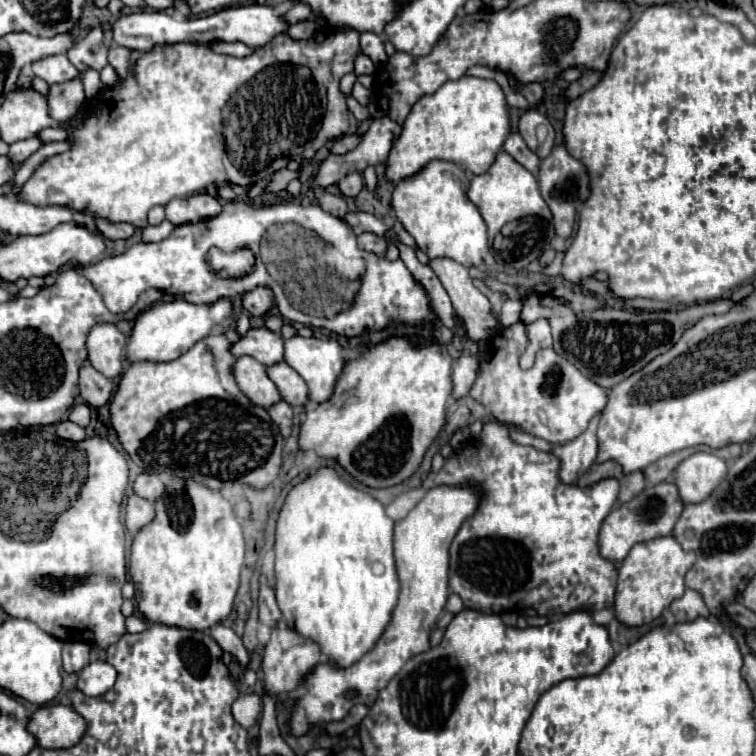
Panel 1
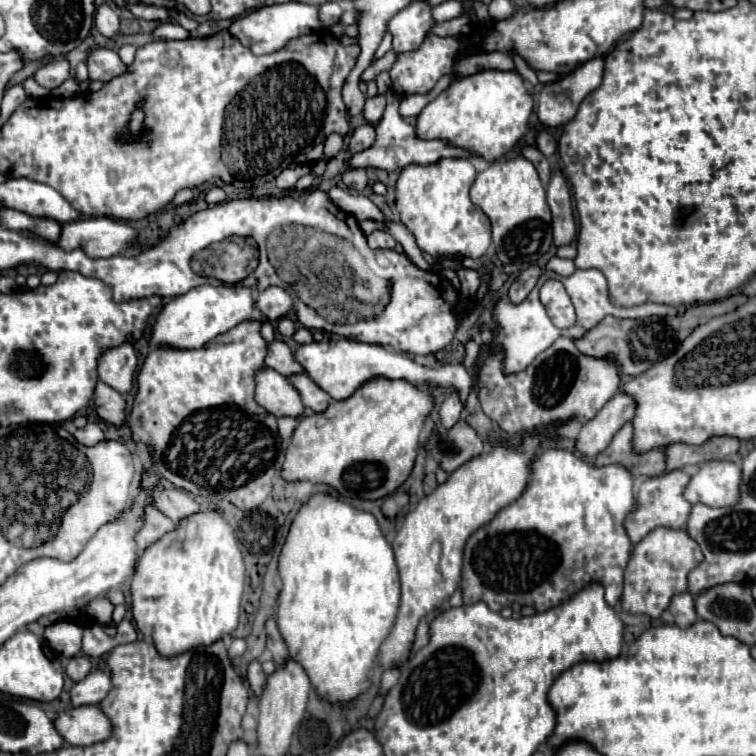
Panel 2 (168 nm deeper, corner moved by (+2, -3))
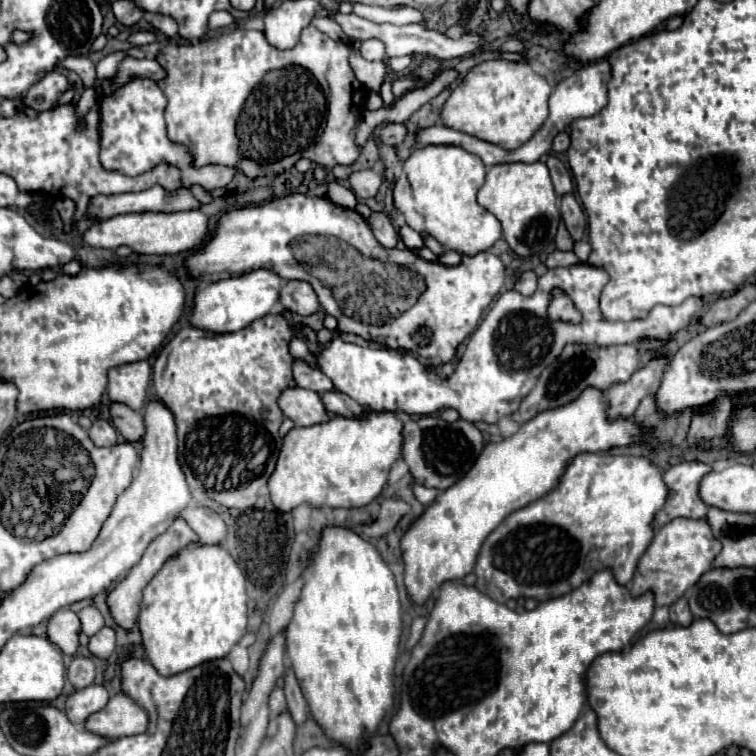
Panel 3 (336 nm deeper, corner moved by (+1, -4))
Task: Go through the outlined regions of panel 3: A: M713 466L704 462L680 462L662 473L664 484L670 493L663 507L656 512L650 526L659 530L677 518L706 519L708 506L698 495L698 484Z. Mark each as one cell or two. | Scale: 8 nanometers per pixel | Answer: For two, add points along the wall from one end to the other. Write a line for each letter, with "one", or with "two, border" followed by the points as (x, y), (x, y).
A: one

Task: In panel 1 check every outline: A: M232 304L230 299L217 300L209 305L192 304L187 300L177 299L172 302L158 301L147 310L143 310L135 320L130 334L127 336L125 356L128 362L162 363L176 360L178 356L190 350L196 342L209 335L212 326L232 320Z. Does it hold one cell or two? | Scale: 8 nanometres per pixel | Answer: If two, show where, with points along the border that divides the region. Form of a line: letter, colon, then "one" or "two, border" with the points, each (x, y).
A: one

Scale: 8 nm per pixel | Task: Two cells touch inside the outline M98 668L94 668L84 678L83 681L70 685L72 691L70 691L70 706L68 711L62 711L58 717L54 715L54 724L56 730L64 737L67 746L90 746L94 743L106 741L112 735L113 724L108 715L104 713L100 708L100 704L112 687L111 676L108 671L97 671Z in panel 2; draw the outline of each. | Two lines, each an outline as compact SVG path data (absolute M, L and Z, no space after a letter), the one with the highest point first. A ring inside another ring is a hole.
M94 668L84 678L83 681L70 685L72 691L70 691L70 707L82 707L85 705L98 705L101 703L110 688L112 687L111 676L108 671L97 671L98 668Z
M85 705L82 707L70 707L68 711L62 711L58 717L54 715L56 730L64 737L67 746L90 746L94 743L106 741L112 735L113 724L108 715L98 705Z

